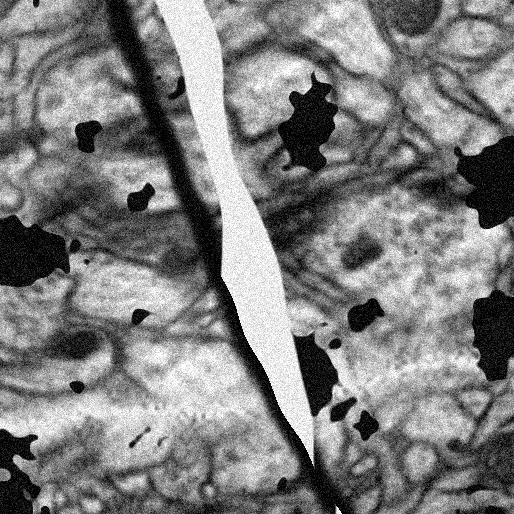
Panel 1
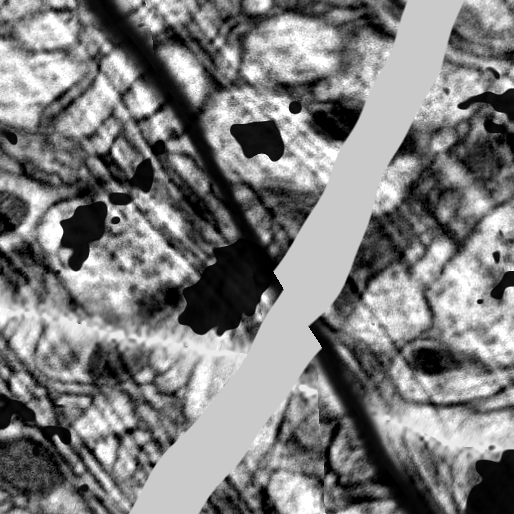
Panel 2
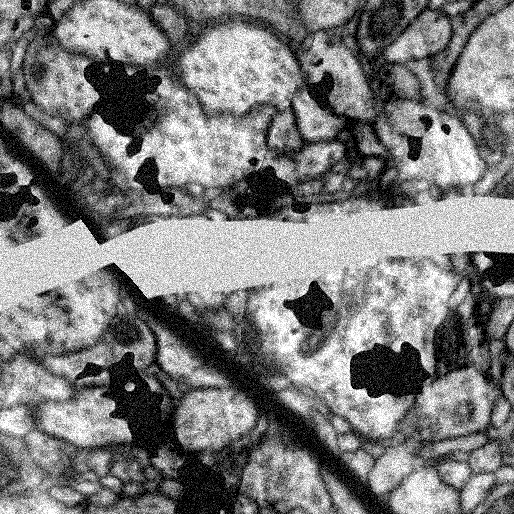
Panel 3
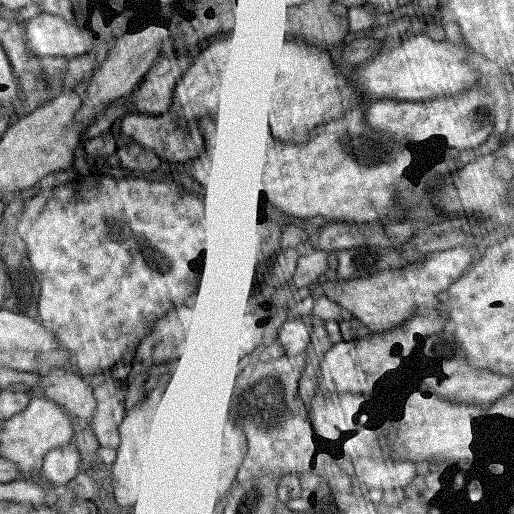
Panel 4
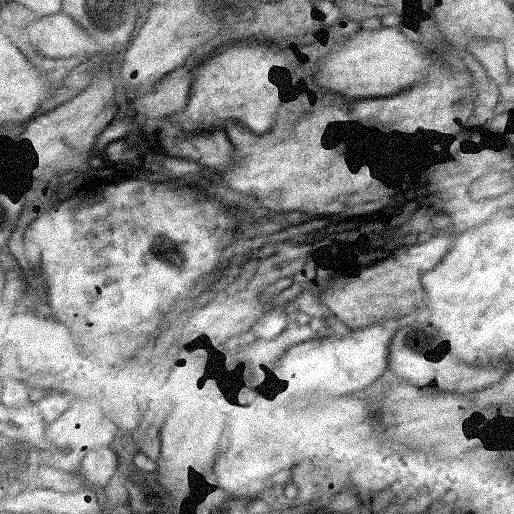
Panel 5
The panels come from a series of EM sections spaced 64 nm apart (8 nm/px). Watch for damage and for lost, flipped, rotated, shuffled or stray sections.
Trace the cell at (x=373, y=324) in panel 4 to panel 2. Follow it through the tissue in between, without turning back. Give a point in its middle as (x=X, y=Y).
(x=393, y=313)

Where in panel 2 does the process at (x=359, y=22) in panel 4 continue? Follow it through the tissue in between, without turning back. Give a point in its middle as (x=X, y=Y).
(x=257, y=3)

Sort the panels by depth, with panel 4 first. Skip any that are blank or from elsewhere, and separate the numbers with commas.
4, 3, 5, 1, 2

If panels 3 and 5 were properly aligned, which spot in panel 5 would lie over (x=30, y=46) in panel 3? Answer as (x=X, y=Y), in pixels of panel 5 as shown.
(x=465, y=84)

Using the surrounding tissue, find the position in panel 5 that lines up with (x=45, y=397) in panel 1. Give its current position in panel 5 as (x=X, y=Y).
(x=462, y=393)

